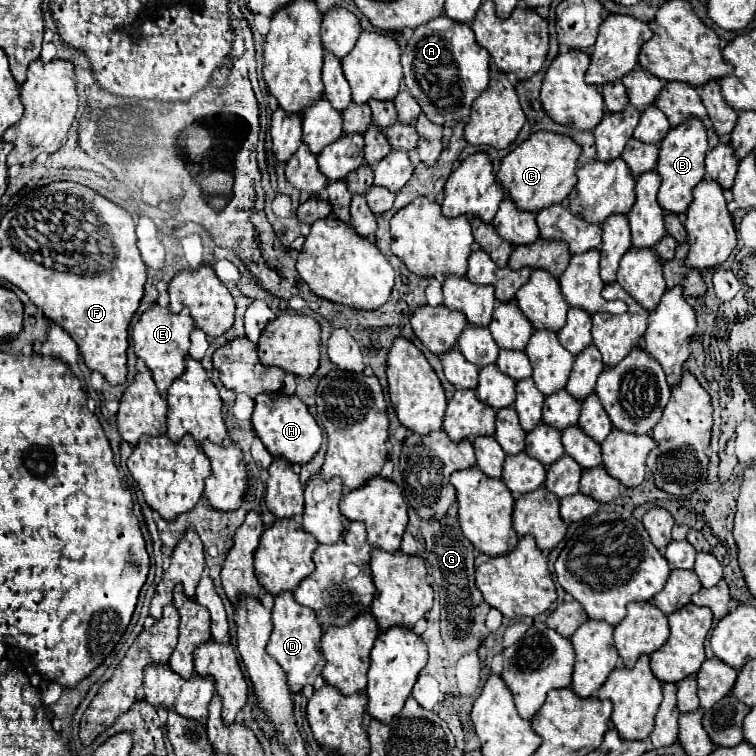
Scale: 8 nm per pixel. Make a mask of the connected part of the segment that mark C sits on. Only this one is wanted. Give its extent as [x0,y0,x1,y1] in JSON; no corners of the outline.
[499,131,581,211]

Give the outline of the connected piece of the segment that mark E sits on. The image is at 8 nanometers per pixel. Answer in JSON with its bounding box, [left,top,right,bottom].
[133,303,193,395]

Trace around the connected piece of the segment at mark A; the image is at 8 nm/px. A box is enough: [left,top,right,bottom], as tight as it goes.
[401,15,489,123]

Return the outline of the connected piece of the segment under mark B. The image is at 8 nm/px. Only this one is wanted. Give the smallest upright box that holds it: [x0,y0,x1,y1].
[657,117,707,213]

